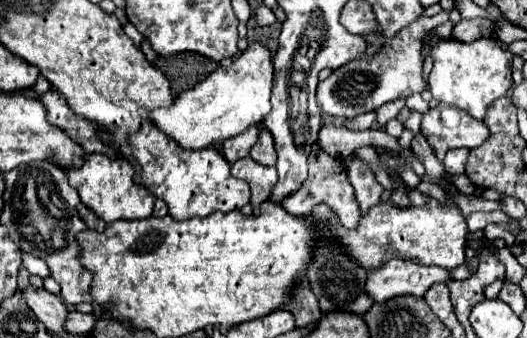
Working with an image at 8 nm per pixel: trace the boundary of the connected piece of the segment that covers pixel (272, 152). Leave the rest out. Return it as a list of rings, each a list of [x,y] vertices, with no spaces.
[[[268,129],[260,131],[260,137],[254,143],[250,157],[260,165],[276,165],[276,147],[272,145],[272,133],[268,133]]]

